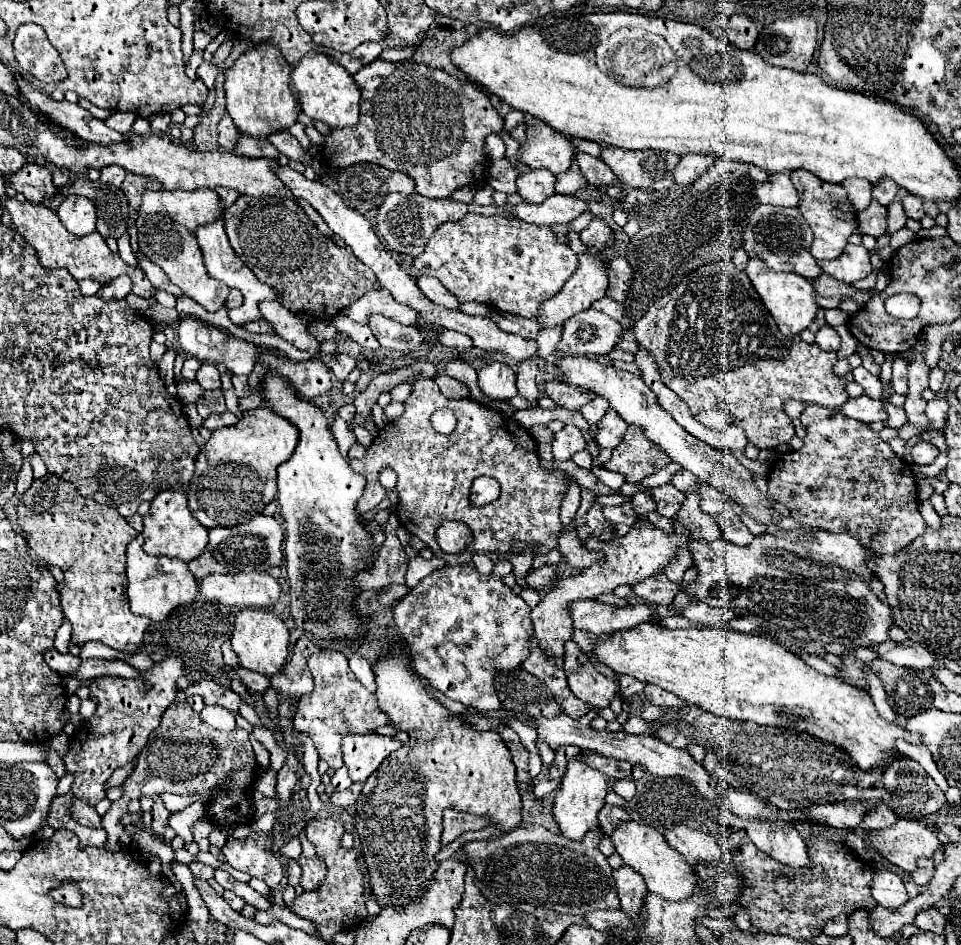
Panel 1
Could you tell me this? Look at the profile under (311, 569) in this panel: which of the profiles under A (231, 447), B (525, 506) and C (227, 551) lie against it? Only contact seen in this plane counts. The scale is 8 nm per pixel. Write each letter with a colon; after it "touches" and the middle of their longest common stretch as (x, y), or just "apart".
A: touches (293, 449)
B: touches (363, 487)
C: touches (284, 535)

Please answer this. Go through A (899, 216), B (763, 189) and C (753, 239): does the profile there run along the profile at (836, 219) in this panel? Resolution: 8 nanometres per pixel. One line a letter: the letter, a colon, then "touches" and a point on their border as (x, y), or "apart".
A: apart
B: touches (795, 188)
C: touches (811, 232)

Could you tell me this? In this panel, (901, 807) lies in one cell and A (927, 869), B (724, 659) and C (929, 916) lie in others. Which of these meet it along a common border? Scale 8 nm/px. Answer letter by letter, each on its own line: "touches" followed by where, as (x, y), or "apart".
A: apart
B: touches (892, 762)
C: apart

